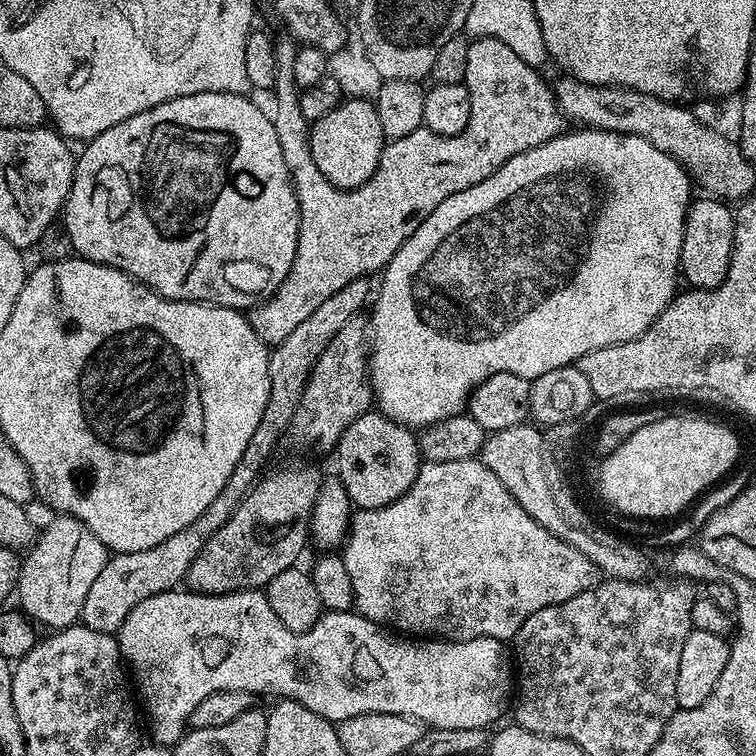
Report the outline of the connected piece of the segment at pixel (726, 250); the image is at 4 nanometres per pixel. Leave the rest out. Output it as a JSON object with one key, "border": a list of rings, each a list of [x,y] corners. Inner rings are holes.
{"border":[[[700,198],[693,199],[692,203],[688,206],[688,213],[684,219],[684,233],[682,234],[682,254],[680,255],[680,276],[683,279],[689,280],[689,285],[692,288],[717,288],[725,278],[728,276],[728,271],[730,270],[730,258],[732,257],[732,247],[734,246],[734,230],[736,229],[736,222],[734,219],[733,209],[728,209],[727,203],[721,202],[716,198],[704,198],[708,200],[700,200]]]}

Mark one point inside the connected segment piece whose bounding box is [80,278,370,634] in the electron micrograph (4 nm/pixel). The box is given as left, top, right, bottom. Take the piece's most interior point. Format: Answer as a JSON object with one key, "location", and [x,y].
{"location":[129,577]}

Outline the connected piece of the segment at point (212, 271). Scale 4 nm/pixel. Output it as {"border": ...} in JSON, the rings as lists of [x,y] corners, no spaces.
{"border":[[[239,92],[186,94],[150,110],[142,110],[142,114],[134,114],[126,118],[126,122],[118,122],[118,126],[110,126],[110,130],[102,130],[102,134],[87,141],[83,145],[84,153],[76,156],[72,189],[62,209],[62,223],[70,234],[73,253],[77,257],[122,270],[167,300],[195,300],[202,304],[218,304],[221,308],[236,308],[236,296],[264,298],[275,292],[290,272],[298,250],[300,211],[272,117],[248,98]]]}

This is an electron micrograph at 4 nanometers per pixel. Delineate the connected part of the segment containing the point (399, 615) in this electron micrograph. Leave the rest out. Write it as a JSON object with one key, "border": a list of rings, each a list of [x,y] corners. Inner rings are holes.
{"border":[[[480,458],[462,461],[434,461],[421,463],[420,473],[414,482],[414,486],[410,486],[410,490],[406,490],[406,494],[402,494],[402,498],[398,498],[394,502],[390,502],[381,508],[366,508],[357,511],[355,515],[353,515],[350,521],[350,531],[346,537],[346,543],[342,548],[342,559],[346,566],[346,574],[350,574],[350,586],[354,586],[354,598],[356,599],[354,608],[357,613],[372,620],[375,624],[387,626],[389,629],[395,630],[400,634],[427,634],[429,637],[439,638],[442,641],[459,641],[478,638],[494,638],[501,642],[511,641],[512,637],[518,634],[522,622],[526,622],[526,618],[530,618],[530,614],[538,614],[538,610],[542,610],[546,606],[554,606],[558,602],[566,602],[570,598],[574,598],[578,594],[590,590],[598,583],[598,573],[594,566],[594,562],[590,562],[590,558],[586,558],[586,554],[574,550],[574,546],[570,546],[566,542],[559,540],[554,534],[550,534],[550,530],[538,526],[538,522],[534,522],[534,518],[530,518],[530,514],[526,514],[526,510],[522,510],[522,506],[518,506],[518,502],[512,497],[510,490],[506,490],[502,486],[502,482],[498,482],[496,475],[485,466],[483,459]]]}

